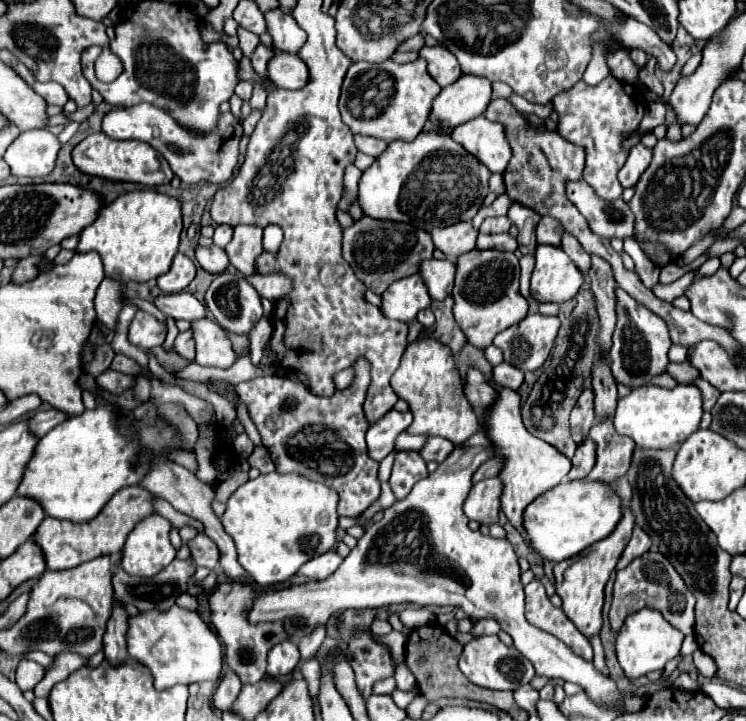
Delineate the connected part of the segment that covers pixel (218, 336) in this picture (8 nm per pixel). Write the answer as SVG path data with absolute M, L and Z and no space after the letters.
M201 318L193 322L195 328L195 342L197 342L197 356L195 362L199 366L217 366L229 368L235 364L237 354L233 352L229 334L217 326L211 318Z

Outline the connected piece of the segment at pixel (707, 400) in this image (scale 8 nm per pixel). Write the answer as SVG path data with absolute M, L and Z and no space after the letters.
M701 377L695 380L694 385L696 385L699 390L701 390L703 410L710 412L715 405L718 397L720 396L720 392Z

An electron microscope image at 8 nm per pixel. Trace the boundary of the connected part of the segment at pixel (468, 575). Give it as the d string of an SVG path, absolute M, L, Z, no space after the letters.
M469 368L463 382L463 392L477 414L479 430L463 446L455 446L435 472L413 486L407 498L387 508L379 522L369 524L365 536L329 578L293 584L269 594L261 592L253 600L247 618L253 624L283 622L289 638L299 642L315 628L325 626L335 612L347 608L383 608L401 602L419 606L459 606L471 620L497 620L501 630L513 638L515 648L535 666L537 674L575 682L591 700L617 704L619 690L611 678L601 676L591 662L575 656L561 640L525 620L525 594L513 546L505 538L495 540L481 532L473 532L467 526L461 506L473 486L471 478L485 460L495 456L495 448L487 436L485 418L499 392L477 368Z

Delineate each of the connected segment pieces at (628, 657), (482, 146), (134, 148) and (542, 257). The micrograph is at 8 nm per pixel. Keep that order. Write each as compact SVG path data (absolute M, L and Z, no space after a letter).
M641 608L639 612L633 612L629 618L625 618L621 630L617 632L617 642L615 642L617 660L625 670L625 676L635 680L639 676L645 676L651 670L663 668L671 658L675 658L681 650L683 638L685 636L675 626L669 626L669 622L661 618L659 610Z
M483 116L457 126L451 132L451 138L469 150L469 154L483 162L493 174L503 174L511 160L511 148L505 140L503 126Z
M89 134L83 142L79 142L73 148L73 164L91 176L99 176L105 180L121 180L121 182L135 182L145 186L159 186L169 184L173 178L173 172L165 158L157 154L149 144L139 140L111 140L109 136L101 134Z
M537 246L537 264L531 274L531 298L561 304L577 294L583 274L557 246Z

